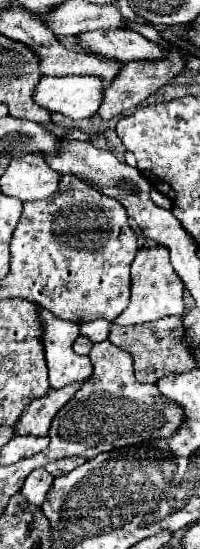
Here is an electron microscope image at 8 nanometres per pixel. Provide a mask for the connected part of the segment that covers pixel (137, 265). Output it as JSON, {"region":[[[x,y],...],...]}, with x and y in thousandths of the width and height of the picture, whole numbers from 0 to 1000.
{"region":[[[820,448],[700,452],[655,481],[650,499],[650,550],[640,561],[570,583],[570,590],[590,590],[590,594],[720,590],[720,587],[770,587],[770,583],[820,579],[820,576],[920,568],[920,550],[910,550],[920,517],[910,517],[910,506],[890,506],[870,488],[850,485],[850,466],[840,466],[840,455]]]}

